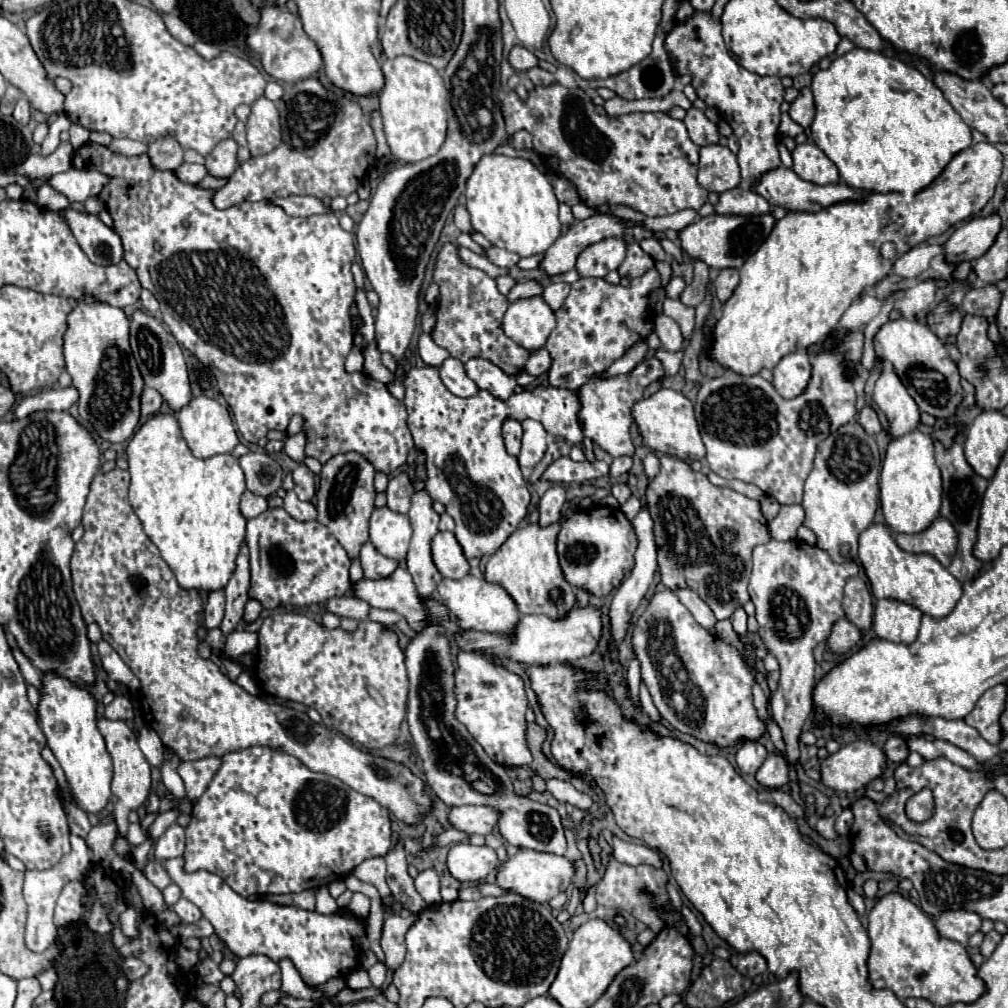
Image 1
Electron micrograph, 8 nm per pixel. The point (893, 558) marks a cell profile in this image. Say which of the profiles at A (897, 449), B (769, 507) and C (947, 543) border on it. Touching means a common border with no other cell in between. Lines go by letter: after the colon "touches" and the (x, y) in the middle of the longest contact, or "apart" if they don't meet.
A: touches (888, 528)
B: apart
C: touches (918, 553)

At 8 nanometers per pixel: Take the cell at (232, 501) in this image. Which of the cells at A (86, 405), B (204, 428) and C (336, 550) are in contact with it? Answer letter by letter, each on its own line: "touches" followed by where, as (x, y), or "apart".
A: touches (133, 434)
B: touches (188, 445)
C: touches (245, 530)

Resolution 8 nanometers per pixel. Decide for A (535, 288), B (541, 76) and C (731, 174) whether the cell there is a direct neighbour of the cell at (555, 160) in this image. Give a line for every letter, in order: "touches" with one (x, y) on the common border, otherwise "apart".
A: apart
B: touches (545, 86)
C: touches (697, 172)

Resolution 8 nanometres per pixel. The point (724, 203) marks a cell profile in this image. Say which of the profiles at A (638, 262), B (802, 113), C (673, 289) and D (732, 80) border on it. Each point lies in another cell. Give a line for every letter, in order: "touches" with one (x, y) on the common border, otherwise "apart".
A: apart
B: apart
C: apart
D: touches (746, 187)

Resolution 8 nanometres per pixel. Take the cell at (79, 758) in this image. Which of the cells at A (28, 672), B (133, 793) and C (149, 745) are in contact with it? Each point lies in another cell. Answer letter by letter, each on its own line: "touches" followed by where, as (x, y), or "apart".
A: touches (42, 681)
B: touches (108, 754)
C: apart

